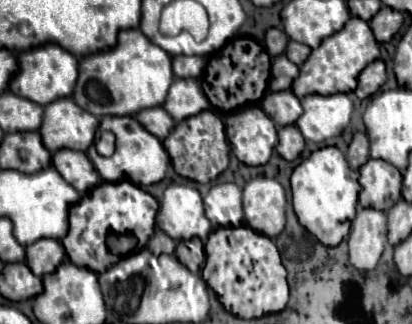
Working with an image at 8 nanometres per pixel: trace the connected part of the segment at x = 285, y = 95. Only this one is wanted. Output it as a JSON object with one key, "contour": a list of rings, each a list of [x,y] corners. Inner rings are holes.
{"contour":[[[269,91],[265,93],[265,97],[261,99],[261,107],[265,109],[265,113],[269,113],[269,117],[273,117],[277,127],[283,125],[293,125],[299,115],[303,113],[299,99],[295,97],[293,91]]]}

